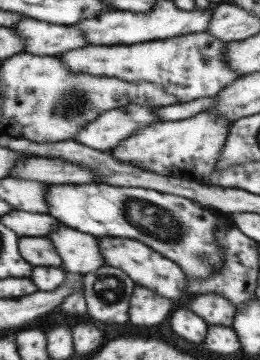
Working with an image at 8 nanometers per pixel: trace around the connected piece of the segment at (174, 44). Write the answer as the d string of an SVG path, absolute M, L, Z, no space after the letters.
M204 31L164 40L151 40L146 44L134 46L85 46L57 56L70 72L114 76L123 79L124 82L145 80L161 86L166 94L183 103L198 98L214 97L221 88L238 77L237 72L230 70L223 62L224 47L223 40L218 40Z

